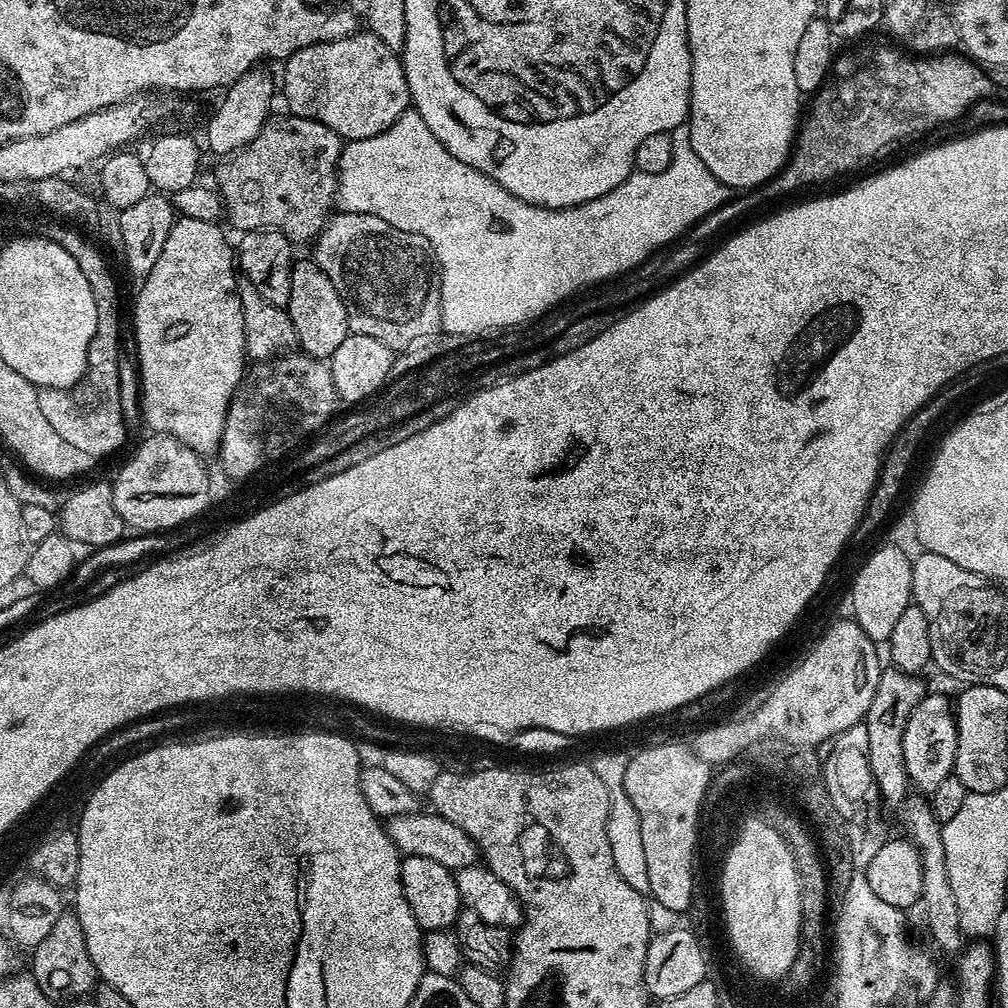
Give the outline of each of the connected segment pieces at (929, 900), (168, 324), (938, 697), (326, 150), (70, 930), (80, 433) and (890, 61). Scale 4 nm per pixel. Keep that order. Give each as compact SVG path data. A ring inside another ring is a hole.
M912 794L905 799L902 805L904 812L904 828L907 839L911 840L920 851L922 870L924 871L922 894L922 909L924 920L928 923L928 932L932 940L944 952L956 954L965 947L966 937L960 929L960 915L958 906L954 902L954 890L950 890L950 878L946 874L946 850L942 846L941 823L934 818L932 805L923 795ZM924 799L924 800L923 800Z
M180 216L173 219L170 234L166 234L166 243L162 246L162 255L158 262L154 262L154 270L139 281L140 293L132 308L144 420L152 427L153 433L172 436L198 454L214 449L246 365L238 260L233 245L232 248L228 245L220 227L219 223L202 222L202 218Z
M929 691L924 700L914 706L914 714L910 714L910 722L906 722L906 734L902 734L902 754L909 781L915 787L917 784L921 788L917 789L924 794L938 790L938 785L953 775L957 750L958 730L953 701L940 692Z
M285 115L285 120L269 119L252 143L221 159L216 168L214 187L224 201L226 220L237 228L237 233L275 230L293 242L315 241L316 235L333 215L336 204L336 167L340 161L342 137L322 122L301 116Z
M61 911L60 917L54 922L54 928L50 930L50 934L46 934L46 938L42 938L42 942L38 942L38 946L31 949L30 956L32 956L30 975L38 982L42 994L46 994L57 1002L87 997L98 983L96 967L94 962L90 962L90 950L86 950L86 934L82 934L82 922L78 922L75 911Z
M95 328L94 338L87 352L87 370L73 388L46 388L39 391L40 408L47 421L65 441L92 454L98 459L116 451L126 440L126 422L122 410L122 386L120 384L120 342L122 332L100 332Z
M868 44L865 48L852 48L849 52L844 52L835 57L832 62L832 71L829 72L827 80L823 86L811 97L812 105L807 105L802 119L798 125L796 139L792 145L791 153L787 164L768 181L772 187L772 193L777 197L783 197L784 192L796 192L799 188L804 188L807 184L820 184L823 180L832 180L835 176L844 176L847 172L856 172L859 168L864 168L875 156L883 154L887 148L895 146L899 140L904 140L907 136L920 136L923 132L928 132L931 128L936 128L939 124L948 124L951 120L956 120L968 112L972 104L979 100L991 97L994 91L993 82L989 73L977 61L964 54L915 54L907 56L904 52L899 52L896 48L891 48L888 44Z

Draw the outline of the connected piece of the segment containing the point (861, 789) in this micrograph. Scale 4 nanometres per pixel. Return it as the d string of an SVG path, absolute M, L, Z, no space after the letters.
M863 722L850 726L850 730L835 737L834 750L823 760L823 781L829 791L835 809L844 812L842 820L852 824L852 836L856 836L856 856L860 856L862 866L867 866L870 858L878 854L882 843L880 828L876 825L876 804L881 803L880 787L874 782L870 770L870 741L866 739L866 726Z

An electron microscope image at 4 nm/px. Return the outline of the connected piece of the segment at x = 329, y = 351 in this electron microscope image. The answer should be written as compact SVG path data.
M311 258L297 259L293 263L290 274L290 298L286 307L290 314L290 322L294 322L294 334L299 351L305 356L327 361L350 334L346 306L338 290L334 290L334 282L326 278L324 271Z

